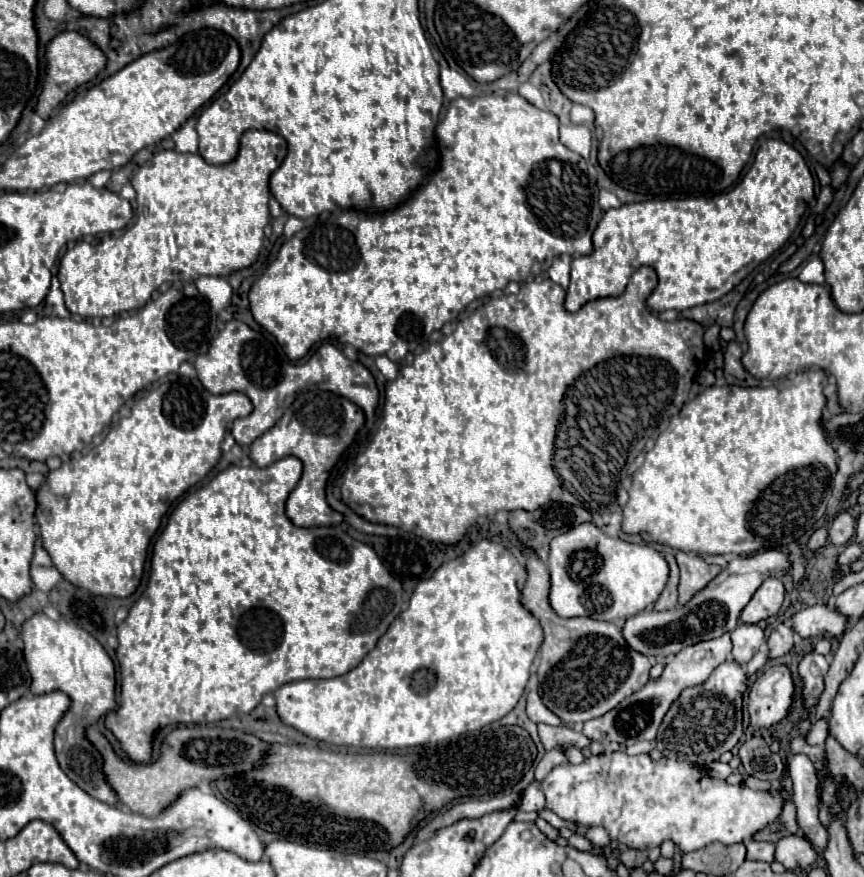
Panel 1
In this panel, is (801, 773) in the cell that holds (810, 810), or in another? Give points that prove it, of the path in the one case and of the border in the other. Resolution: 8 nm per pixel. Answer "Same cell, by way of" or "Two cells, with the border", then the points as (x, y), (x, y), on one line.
Same cell, by way of (801, 802)

